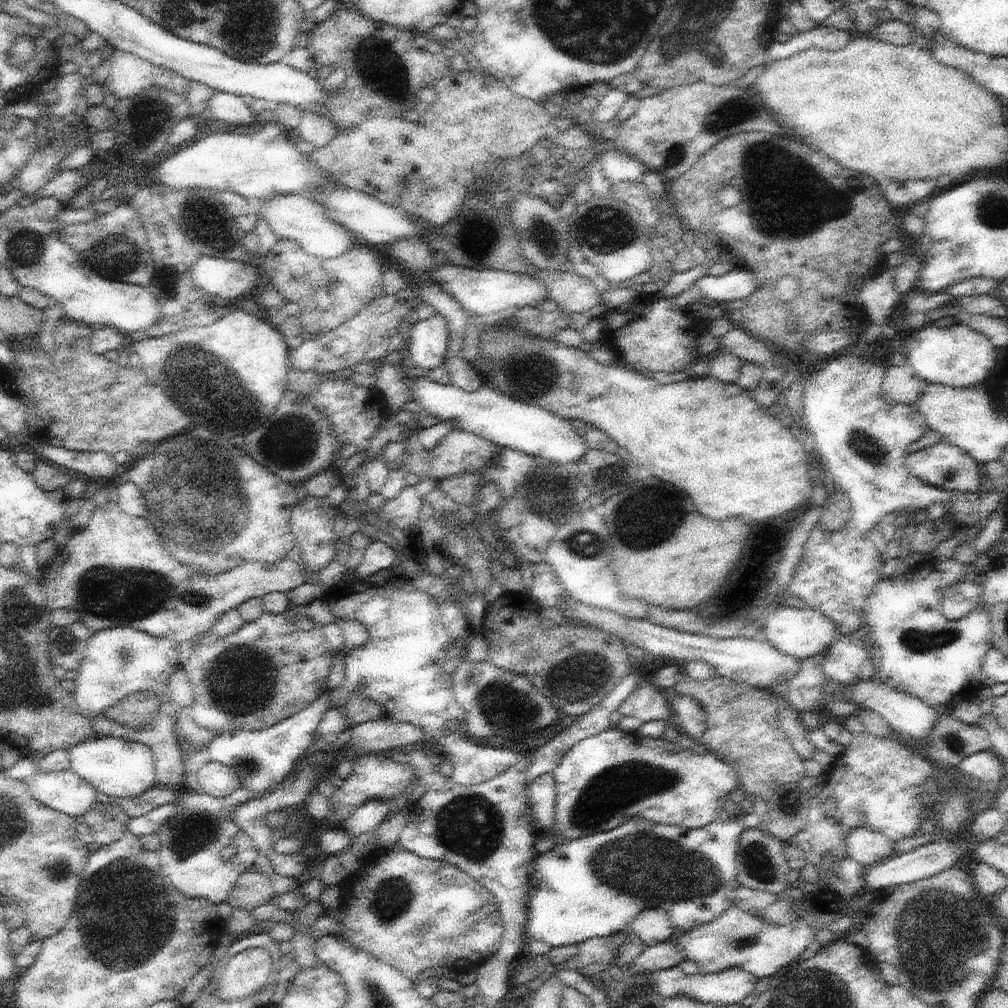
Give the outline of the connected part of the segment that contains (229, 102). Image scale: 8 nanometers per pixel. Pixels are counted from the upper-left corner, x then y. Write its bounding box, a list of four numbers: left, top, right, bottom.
[208,91,256,124]

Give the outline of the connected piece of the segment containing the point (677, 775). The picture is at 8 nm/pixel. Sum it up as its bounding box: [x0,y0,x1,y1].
[553,725,741,840]

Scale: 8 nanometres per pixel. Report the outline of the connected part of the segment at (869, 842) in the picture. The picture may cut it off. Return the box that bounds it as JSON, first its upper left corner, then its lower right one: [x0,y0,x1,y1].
[846,827,896,868]

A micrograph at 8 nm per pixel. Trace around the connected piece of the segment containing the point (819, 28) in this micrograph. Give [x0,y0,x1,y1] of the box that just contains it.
[765,25,855,65]

